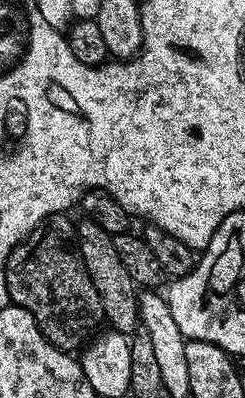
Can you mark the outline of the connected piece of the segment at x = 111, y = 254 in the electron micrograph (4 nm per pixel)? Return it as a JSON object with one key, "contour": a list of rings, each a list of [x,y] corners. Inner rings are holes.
{"contour":[[[86,218],[78,221],[75,238],[79,242],[79,253],[85,262],[85,270],[89,274],[91,284],[97,289],[97,298],[101,298],[101,310],[103,320],[106,321],[114,331],[131,334],[140,327],[139,320],[139,294],[140,289],[129,278],[129,270],[125,270],[121,258],[117,255],[117,246],[113,246],[113,236],[97,222]]]}

